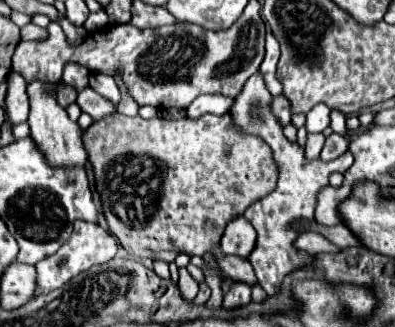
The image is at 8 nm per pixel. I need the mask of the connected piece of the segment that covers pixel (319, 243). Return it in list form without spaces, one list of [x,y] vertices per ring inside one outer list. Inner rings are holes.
[[[302,233],[294,243],[300,251],[310,251],[310,255],[320,253],[320,251],[340,251],[336,245],[332,245],[318,233]]]

